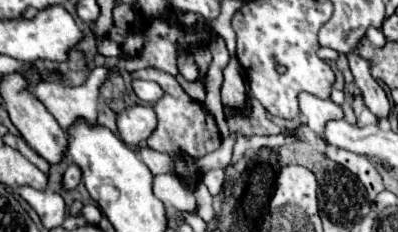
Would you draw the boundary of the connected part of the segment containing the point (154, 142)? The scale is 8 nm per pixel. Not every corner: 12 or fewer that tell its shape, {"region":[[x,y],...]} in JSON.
{"region":[[157,68],[133,72],[165,90],[147,144],[201,158],[219,128],[179,82]]}

